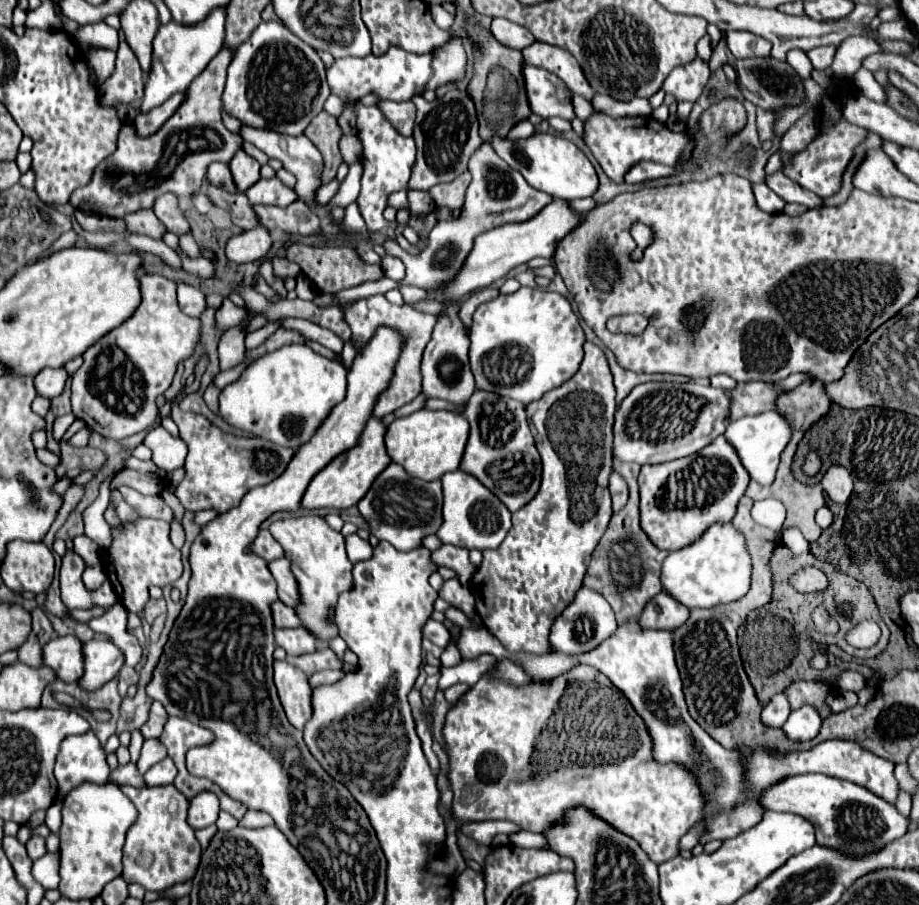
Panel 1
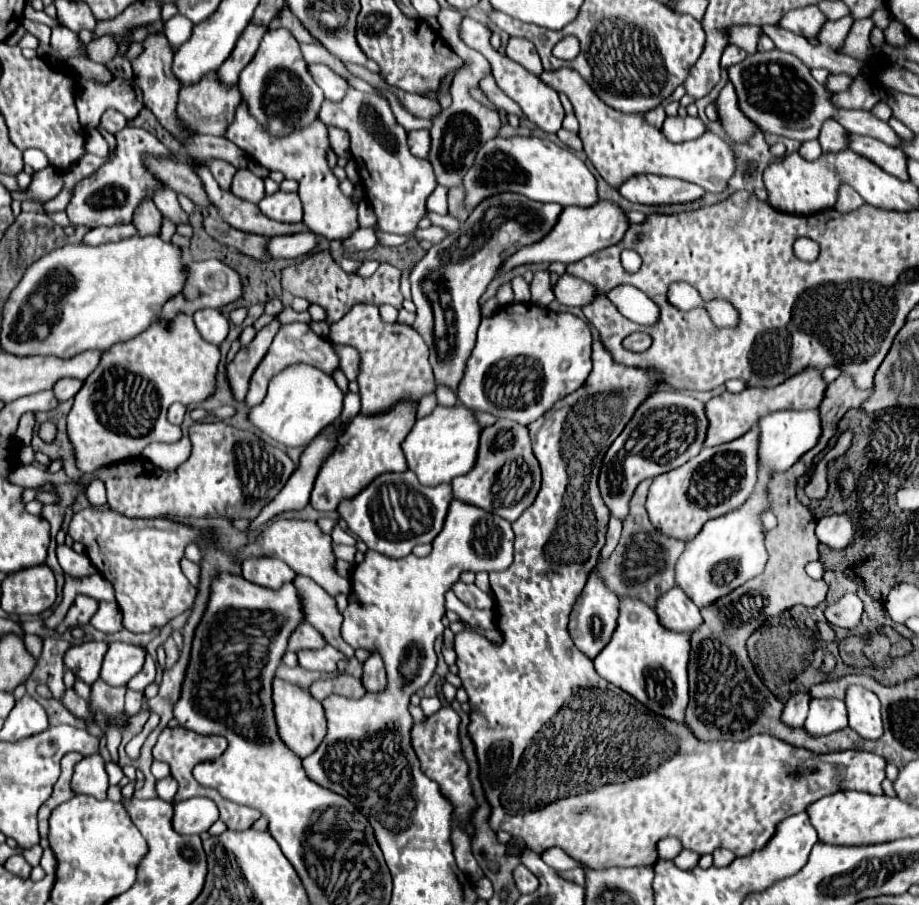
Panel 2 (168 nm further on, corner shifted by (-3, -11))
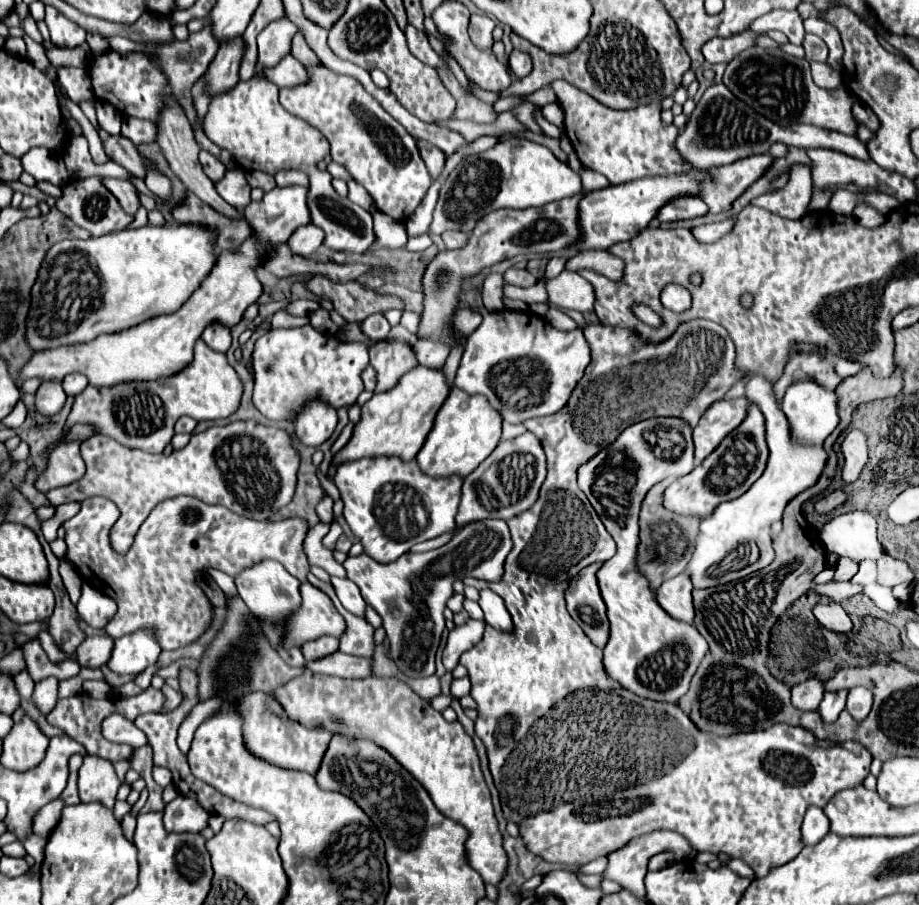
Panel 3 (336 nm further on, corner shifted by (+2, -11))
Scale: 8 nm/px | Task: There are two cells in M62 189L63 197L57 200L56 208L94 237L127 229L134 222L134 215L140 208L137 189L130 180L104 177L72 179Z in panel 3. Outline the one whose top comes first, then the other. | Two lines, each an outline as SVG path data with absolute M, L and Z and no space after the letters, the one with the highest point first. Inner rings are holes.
M102 177L72 179L62 187L63 197L56 202L56 208L78 227L87 230L91 236L99 237L111 232L127 229L134 222L134 215L127 215L104 183Z
M102 177L102 183L113 196L118 198L119 204L121 204L127 215L135 215L137 209L140 208L140 200L137 189L134 188L134 184L131 184L130 180Z

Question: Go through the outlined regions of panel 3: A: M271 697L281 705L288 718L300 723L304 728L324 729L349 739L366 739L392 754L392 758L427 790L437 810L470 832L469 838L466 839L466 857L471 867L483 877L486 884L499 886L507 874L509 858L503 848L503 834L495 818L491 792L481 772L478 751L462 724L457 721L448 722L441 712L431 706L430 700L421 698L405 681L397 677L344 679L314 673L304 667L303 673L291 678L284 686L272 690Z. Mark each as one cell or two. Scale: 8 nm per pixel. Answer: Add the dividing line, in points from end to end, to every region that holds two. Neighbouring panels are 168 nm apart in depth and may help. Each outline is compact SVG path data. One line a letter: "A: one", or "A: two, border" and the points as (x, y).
A: one

